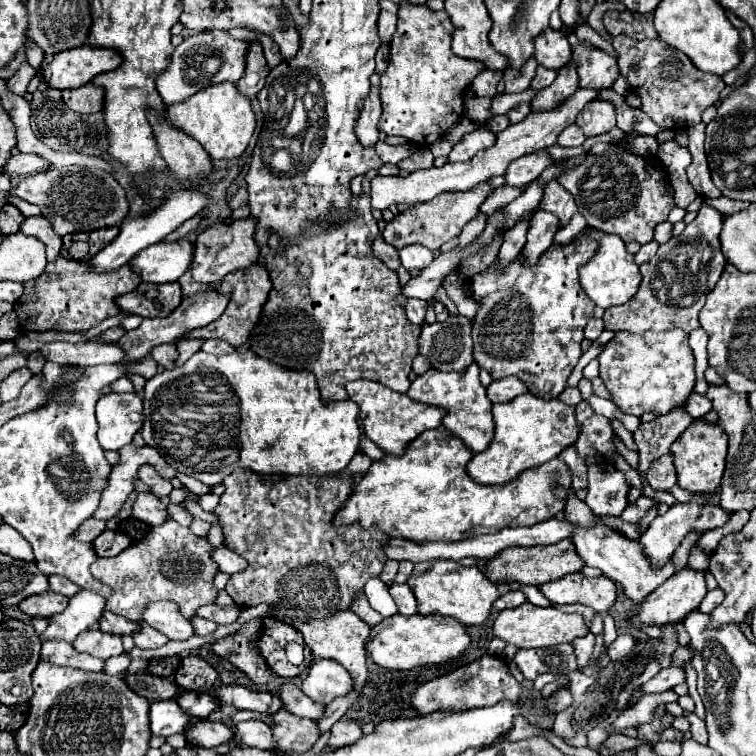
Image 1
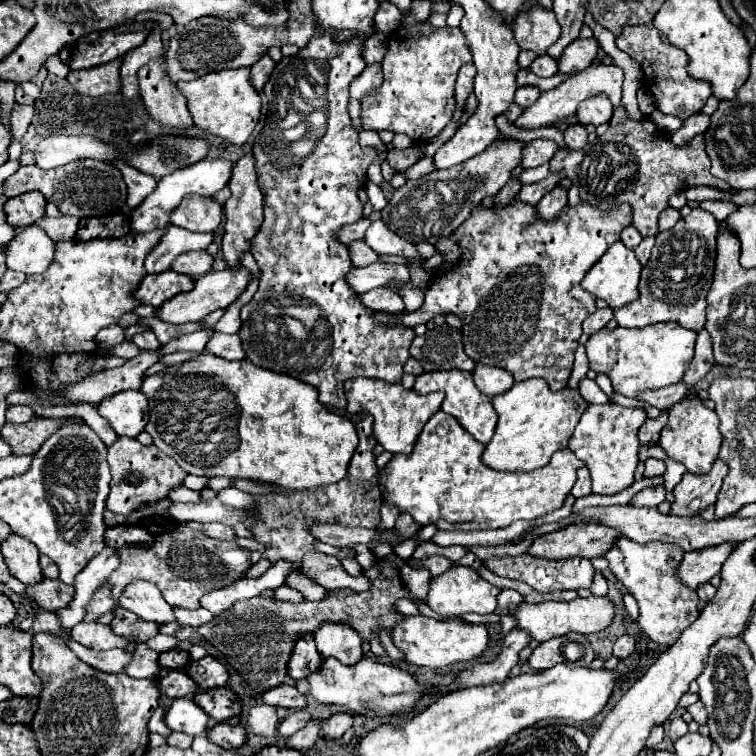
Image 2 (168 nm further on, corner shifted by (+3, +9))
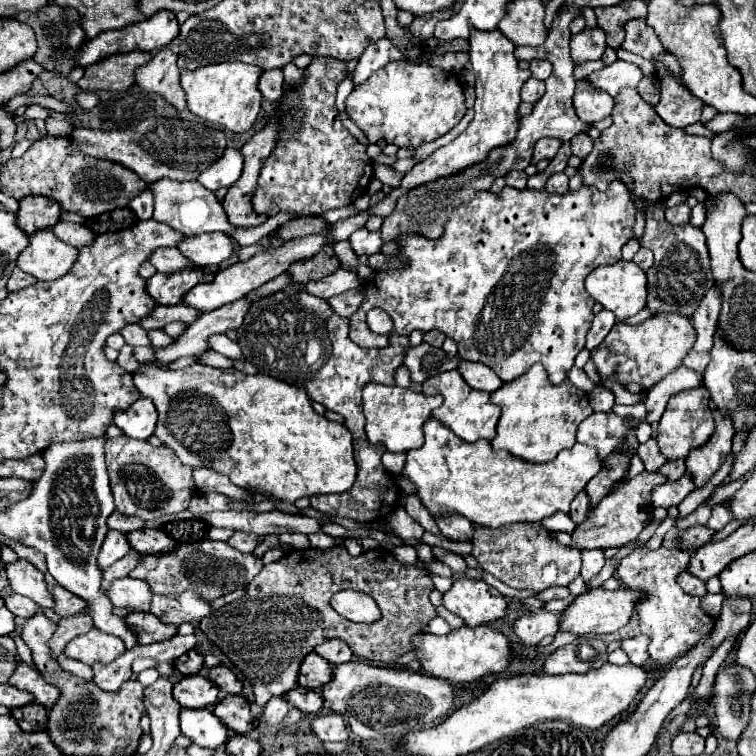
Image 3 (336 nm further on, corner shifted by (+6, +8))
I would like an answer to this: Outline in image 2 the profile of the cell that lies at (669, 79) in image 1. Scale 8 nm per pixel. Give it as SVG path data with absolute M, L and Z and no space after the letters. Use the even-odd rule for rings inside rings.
M635 25L623 27L623 33L617 37L617 47L625 51L631 59L639 61L645 73L645 83L651 95L657 101L657 109L665 115L675 115L679 119L687 119L699 113L705 101L711 95L711 87L705 81L697 81L687 75L687 55L685 51L671 45L663 33L659 33L653 25Z

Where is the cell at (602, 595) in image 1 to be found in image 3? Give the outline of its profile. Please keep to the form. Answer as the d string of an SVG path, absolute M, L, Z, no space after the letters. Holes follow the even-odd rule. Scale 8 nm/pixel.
M512 524L498 530L476 528L472 544L472 556L480 562L480 566L504 584L518 590L542 592L552 586L568 586L574 578L580 576L580 552L556 544L550 538L550 532L542 530L538 524Z

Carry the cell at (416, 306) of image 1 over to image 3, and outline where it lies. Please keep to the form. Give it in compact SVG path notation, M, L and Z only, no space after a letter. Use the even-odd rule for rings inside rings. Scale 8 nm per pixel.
M360 288L344 292L344 294L328 300L328 304L332 304L332 310L336 310L336 314L346 316L346 318L350 318L362 306L362 302L364 302L364 292Z

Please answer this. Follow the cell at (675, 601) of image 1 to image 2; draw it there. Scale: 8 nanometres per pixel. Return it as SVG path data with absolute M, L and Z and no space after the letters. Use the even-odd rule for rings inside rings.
M723 543L703 551L685 553L679 565L681 581L691 589L699 587L701 583L707 583L711 577L715 577L721 571L721 565L727 561L733 547L737 547L737 543Z

